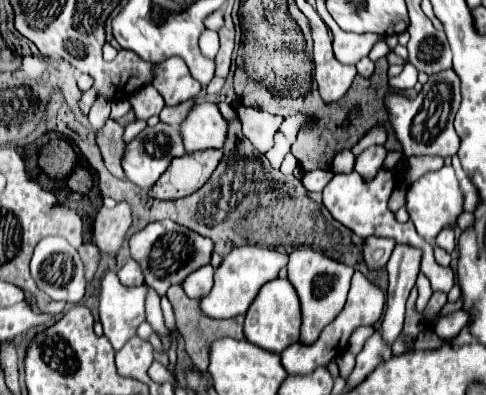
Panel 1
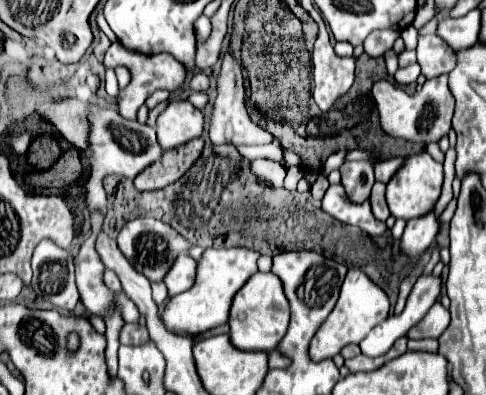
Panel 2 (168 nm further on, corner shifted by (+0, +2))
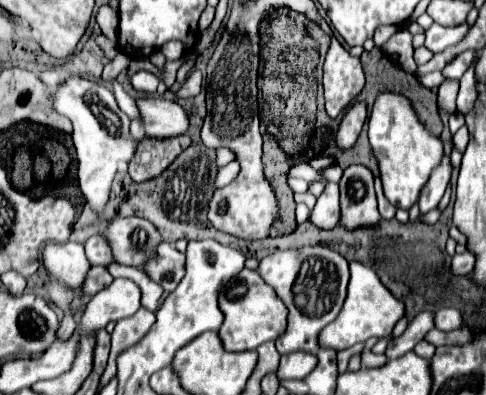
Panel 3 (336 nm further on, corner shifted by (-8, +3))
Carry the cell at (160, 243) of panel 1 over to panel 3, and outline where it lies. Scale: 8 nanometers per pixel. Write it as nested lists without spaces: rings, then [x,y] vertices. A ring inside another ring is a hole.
[[[138,216],[114,218],[104,230],[104,238],[112,248],[114,262],[140,268],[160,244],[158,230]]]

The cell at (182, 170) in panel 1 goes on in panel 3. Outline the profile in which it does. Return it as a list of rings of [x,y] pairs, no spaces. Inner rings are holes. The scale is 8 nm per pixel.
[[[174,136],[168,140],[156,138],[142,138],[136,148],[136,156],[128,164],[128,174],[134,182],[150,180],[152,176],[162,174],[168,164],[190,146],[188,136]]]

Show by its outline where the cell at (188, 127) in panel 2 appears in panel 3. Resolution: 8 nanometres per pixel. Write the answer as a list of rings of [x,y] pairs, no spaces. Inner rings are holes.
[[[138,98],[136,106],[140,110],[140,120],[144,124],[146,136],[150,138],[172,138],[186,134],[188,112],[176,102],[164,98]]]

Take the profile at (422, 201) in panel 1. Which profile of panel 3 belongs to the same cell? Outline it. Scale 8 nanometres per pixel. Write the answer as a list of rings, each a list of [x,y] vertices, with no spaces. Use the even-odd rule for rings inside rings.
[[[384,92],[376,98],[368,118],[368,140],[380,168],[386,200],[396,208],[408,210],[418,202],[422,186],[442,158],[442,140],[428,132],[428,128],[416,116],[410,100],[394,92]]]

